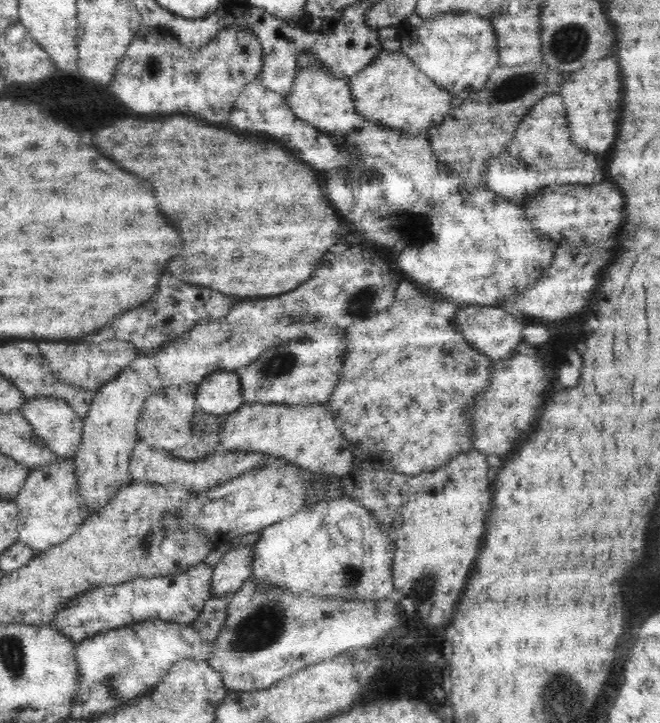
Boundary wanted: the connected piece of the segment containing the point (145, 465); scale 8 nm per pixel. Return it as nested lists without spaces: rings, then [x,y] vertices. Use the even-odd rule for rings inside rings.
[[[138,440],[130,458],[128,478],[138,482],[182,487],[196,493],[202,493],[216,486],[216,484],[224,484],[226,481],[231,481],[233,478],[242,475],[243,472],[259,467],[266,461],[271,461],[272,457],[274,456],[264,453],[223,452],[220,450],[202,459],[185,461],[174,456],[171,451],[154,449],[142,440]]]

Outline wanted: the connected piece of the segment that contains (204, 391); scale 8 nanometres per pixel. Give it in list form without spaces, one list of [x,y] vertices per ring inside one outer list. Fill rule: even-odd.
[[[214,371],[196,386],[195,404],[208,414],[226,417],[243,403],[240,372]]]

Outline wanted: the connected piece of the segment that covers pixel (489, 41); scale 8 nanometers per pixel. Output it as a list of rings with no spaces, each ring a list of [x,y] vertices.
[[[414,12],[397,27],[397,32],[397,37],[402,43],[401,51],[416,63],[422,73],[434,80],[437,86],[458,98],[465,99],[482,91],[488,83],[491,72],[498,66],[498,39],[488,17],[470,12],[446,12],[434,19],[422,19]]]

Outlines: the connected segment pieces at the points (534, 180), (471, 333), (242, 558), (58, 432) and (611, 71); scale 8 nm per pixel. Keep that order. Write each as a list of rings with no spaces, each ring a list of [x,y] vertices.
[[[508,152],[498,154],[498,156],[491,157],[488,163],[487,173],[485,176],[485,182],[481,187],[487,187],[492,192],[498,194],[502,198],[508,199],[510,202],[516,202],[516,204],[523,204],[525,200],[522,200],[522,196],[530,196],[530,194],[537,194],[538,190],[542,189],[542,186],[550,186],[554,184],[598,184],[600,182],[600,176],[602,176],[602,182],[604,182],[604,174],[600,168],[596,170],[588,170],[588,168],[562,168],[562,169],[550,169],[548,172],[538,172],[536,169],[530,169],[525,166],[517,157],[512,157]]]
[[[468,305],[459,308],[455,314],[456,326],[460,333],[464,334],[464,338],[478,350],[480,354],[488,357],[493,362],[508,360],[514,355],[514,350],[520,346],[522,342],[522,330],[524,326],[531,322],[524,322],[526,318],[514,316],[514,314],[505,311],[500,306],[474,306]]]
[[[252,545],[230,547],[213,568],[210,594],[214,597],[232,596],[241,589],[252,574],[254,560]]]
[[[36,396],[20,408],[34,433],[57,456],[72,457],[83,439],[83,418],[65,401]]]
[[[602,58],[586,64],[578,72],[572,72],[562,88],[562,98],[566,104],[572,142],[578,144],[580,148],[590,150],[592,154],[608,152],[614,146],[620,118],[622,82],[618,62],[614,58]]]

